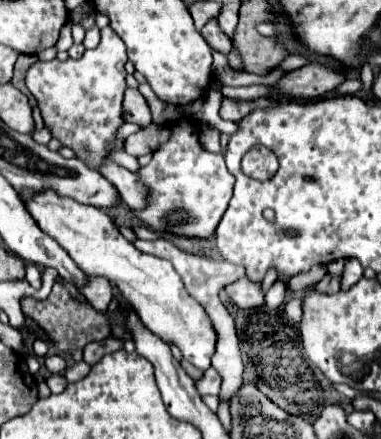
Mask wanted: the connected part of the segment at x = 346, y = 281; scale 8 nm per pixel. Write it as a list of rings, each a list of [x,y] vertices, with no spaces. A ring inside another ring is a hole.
[[[353,258],[345,260],[345,270],[343,270],[341,288],[349,288],[349,286],[355,284],[361,276],[363,276],[363,266],[361,266],[357,260],[353,260]]]

